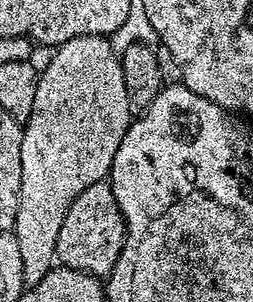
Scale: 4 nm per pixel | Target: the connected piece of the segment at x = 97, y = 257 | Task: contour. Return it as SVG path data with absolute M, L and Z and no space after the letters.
M101 180L88 186L88 190L79 194L76 202L68 206L68 214L64 214L64 223L60 226L60 235L56 237L54 255L61 267L80 270L89 276L106 278L116 266L125 241L126 223L120 214L120 206L109 183Z

